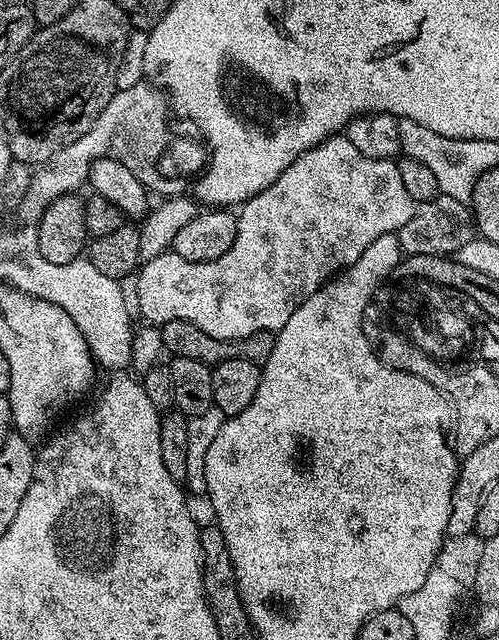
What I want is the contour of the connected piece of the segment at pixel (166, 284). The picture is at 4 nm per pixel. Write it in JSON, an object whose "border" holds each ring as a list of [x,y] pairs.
{"border":[[[344,136],[328,138],[326,142],[311,148],[303,156],[294,160],[291,168],[287,168],[287,172],[283,172],[283,176],[279,176],[279,180],[275,180],[275,184],[263,188],[263,192],[259,192],[255,197],[244,202],[237,214],[235,244],[231,244],[231,248],[227,252],[223,252],[223,256],[219,256],[219,260],[192,262],[183,260],[183,256],[172,252],[162,252],[148,259],[135,274],[137,306],[141,309],[142,316],[149,322],[160,324],[178,318],[207,332],[207,336],[215,336],[215,340],[238,342],[239,339],[250,338],[253,334],[279,331],[283,328],[283,324],[287,324],[287,320],[291,320],[291,312],[295,312],[295,308],[299,308],[299,304],[303,304],[303,300],[307,300],[307,296],[315,293],[320,286],[324,286],[338,272],[355,264],[355,260],[359,260],[359,256],[363,256],[363,252],[367,252],[367,248],[371,244],[375,244],[375,240],[379,240],[379,236],[397,234],[403,228],[403,224],[407,224],[407,220],[411,220],[414,205],[411,196],[407,196],[407,187],[403,185],[403,180],[399,177],[396,161],[371,160],[371,156],[363,156],[363,152],[359,152],[359,148],[355,148],[355,144],[351,144],[349,138]]]}

